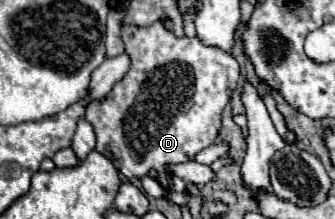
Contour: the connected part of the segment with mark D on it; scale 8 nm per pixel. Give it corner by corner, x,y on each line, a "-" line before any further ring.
162,20
146,28
124,26
122,40
132,66
104,98
88,104
86,120
96,130
96,150
110,156
128,180
144,178
154,168
166,186
168,164
192,160
218,136
222,110
238,84
240,68
228,52
206,46
198,36
178,38

